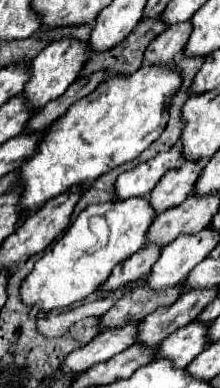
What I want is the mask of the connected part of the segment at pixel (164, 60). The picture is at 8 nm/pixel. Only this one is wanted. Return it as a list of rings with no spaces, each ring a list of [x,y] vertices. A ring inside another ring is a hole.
[[[190,20],[168,26],[162,34],[158,34],[144,54],[144,64],[172,64],[172,58],[182,52],[186,46],[186,38],[190,38]]]

